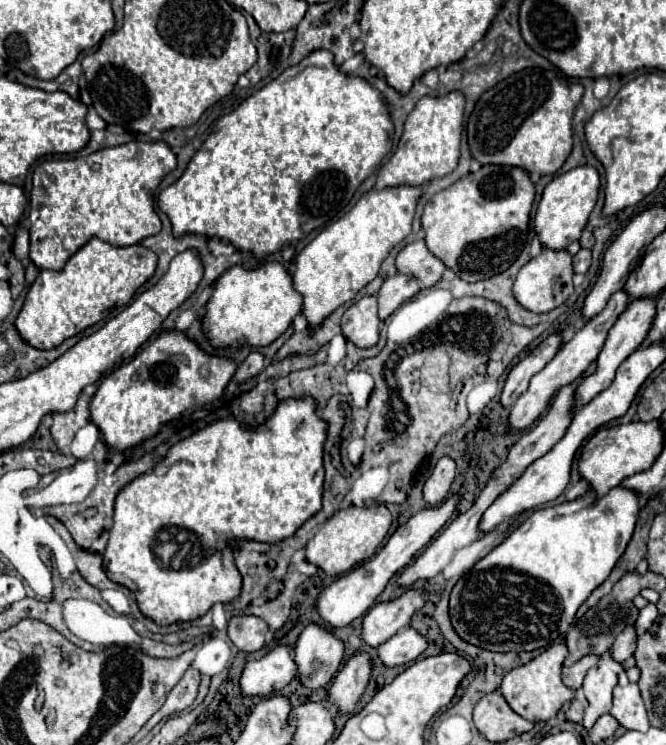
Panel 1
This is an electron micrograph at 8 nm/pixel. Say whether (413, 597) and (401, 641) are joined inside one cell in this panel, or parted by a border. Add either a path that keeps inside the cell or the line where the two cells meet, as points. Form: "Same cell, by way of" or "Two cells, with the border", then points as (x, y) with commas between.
Two cells, with the border (377, 649), (380, 644), (392, 638), (396, 632), (410, 625)

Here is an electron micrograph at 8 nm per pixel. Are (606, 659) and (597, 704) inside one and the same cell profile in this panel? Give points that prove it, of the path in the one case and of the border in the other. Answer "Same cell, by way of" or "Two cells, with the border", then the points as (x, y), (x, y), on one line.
Same cell, by way of (605, 686)

